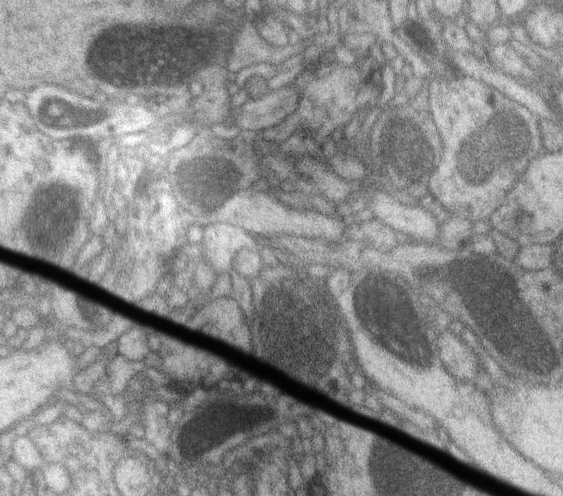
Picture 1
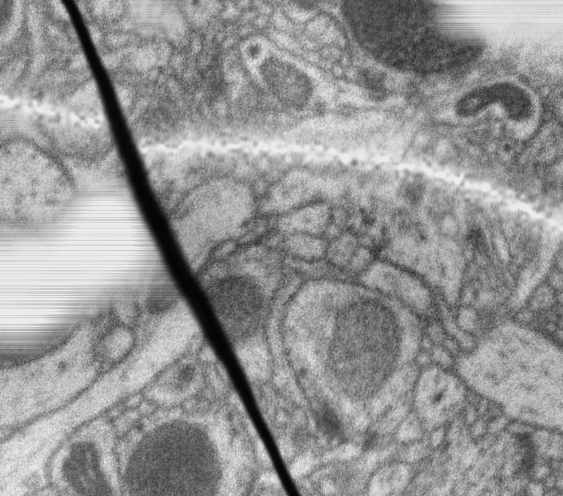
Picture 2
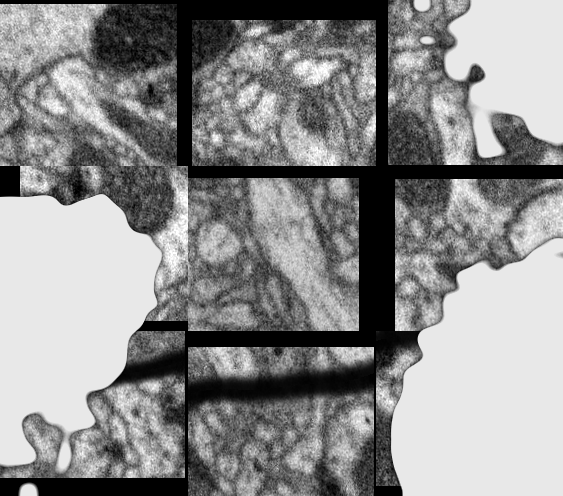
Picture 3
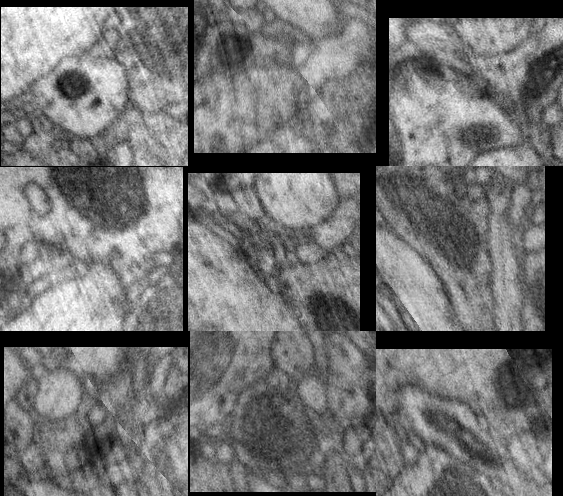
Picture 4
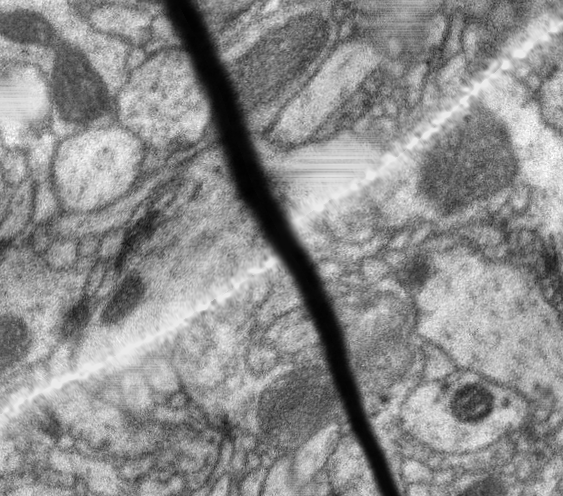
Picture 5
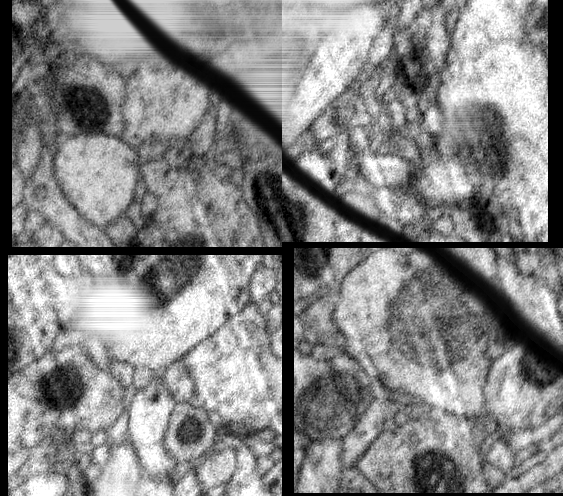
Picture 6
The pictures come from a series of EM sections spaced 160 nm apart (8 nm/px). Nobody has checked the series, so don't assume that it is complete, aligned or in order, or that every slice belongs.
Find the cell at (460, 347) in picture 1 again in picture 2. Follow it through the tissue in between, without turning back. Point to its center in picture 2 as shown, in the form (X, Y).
(115, 347)

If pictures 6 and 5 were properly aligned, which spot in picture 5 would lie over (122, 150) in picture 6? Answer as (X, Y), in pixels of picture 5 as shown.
(140, 140)

